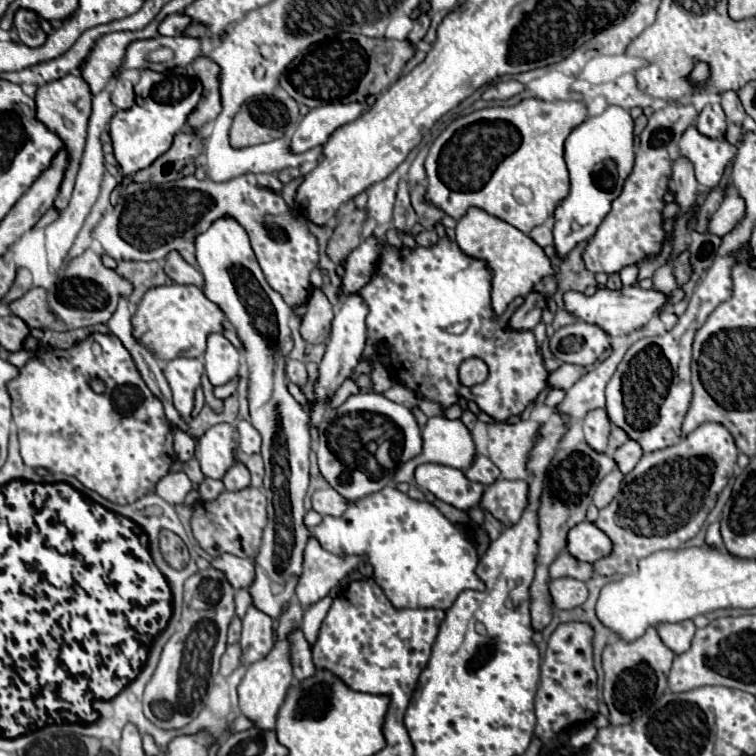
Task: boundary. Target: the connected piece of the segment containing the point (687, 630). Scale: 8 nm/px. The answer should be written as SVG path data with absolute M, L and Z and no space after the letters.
M683 621L683 623L663 623L657 629L661 641L675 653L681 655L689 649L693 633L695 633L695 625L693 621Z

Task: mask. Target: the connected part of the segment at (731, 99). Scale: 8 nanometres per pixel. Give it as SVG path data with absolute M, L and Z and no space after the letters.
M725 91L721 95L721 107L723 107L723 111L725 111L725 115L727 115L729 121L733 121L737 125L743 123L745 109L743 109L743 105L739 101L739 95L735 91Z

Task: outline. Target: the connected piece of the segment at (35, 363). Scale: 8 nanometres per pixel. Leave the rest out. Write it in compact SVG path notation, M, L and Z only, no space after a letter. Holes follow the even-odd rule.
M91 333L71 349L39 345L25 367L19 369L19 375L5 387L11 397L11 413L17 425L23 463L29 467L43 467L51 473L73 475L107 501L127 505L153 493L157 481L169 473L175 461L173 425L167 421L161 401L151 395L141 379L129 351L115 335ZM93 379L105 383L105 393L95 393L91 389Z

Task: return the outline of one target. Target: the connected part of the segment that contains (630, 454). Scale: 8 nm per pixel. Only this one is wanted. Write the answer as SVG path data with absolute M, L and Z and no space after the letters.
M629 439L629 441L623 443L619 449L615 449L613 461L617 463L617 469L625 475L625 473L629 473L629 471L637 465L637 461L641 459L641 455L643 455L641 447L639 447L635 441Z

